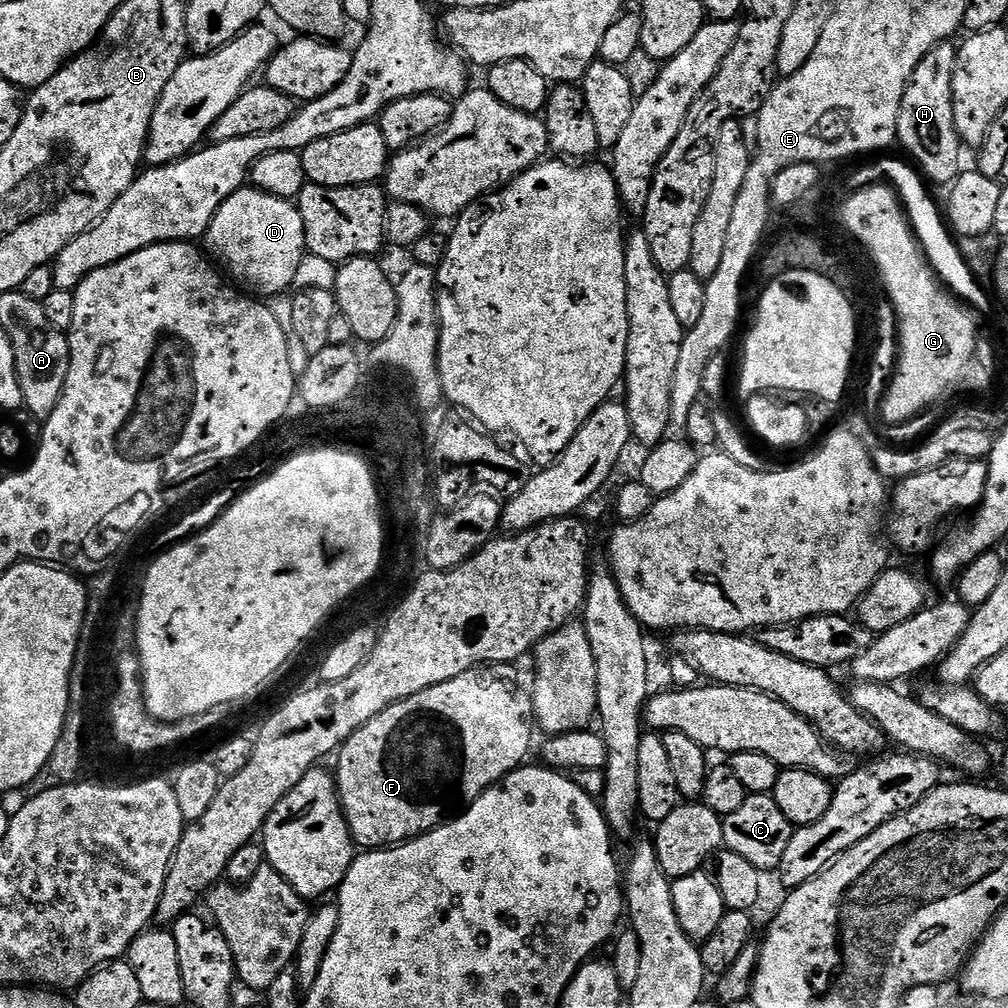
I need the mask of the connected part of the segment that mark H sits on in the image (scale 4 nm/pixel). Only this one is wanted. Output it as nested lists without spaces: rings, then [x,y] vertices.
[[[952,42],[936,44],[928,51],[926,58],[918,62],[914,74],[908,80],[898,114],[896,139],[899,147],[904,147],[912,155],[911,163],[933,185],[951,185],[962,171],[962,141],[954,118],[954,68],[957,51],[957,45],[952,45]]]

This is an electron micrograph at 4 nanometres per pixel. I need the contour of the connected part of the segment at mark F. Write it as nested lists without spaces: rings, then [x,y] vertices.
[[[486,664],[478,668],[472,668],[468,672],[458,674],[458,678],[450,678],[450,682],[442,682],[438,686],[430,686],[418,694],[414,694],[405,700],[399,700],[394,706],[382,710],[366,726],[362,726],[339,749],[340,761],[334,767],[334,775],[338,781],[340,804],[344,807],[344,816],[348,820],[348,829],[352,831],[353,841],[361,849],[379,850],[397,844],[403,844],[406,840],[412,840],[423,832],[433,832],[442,824],[455,820],[460,813],[498,781],[509,776],[525,763],[528,751],[532,748],[532,728],[534,729],[534,713],[532,710],[532,694],[526,687],[520,685],[520,676],[515,672],[512,664]]]

